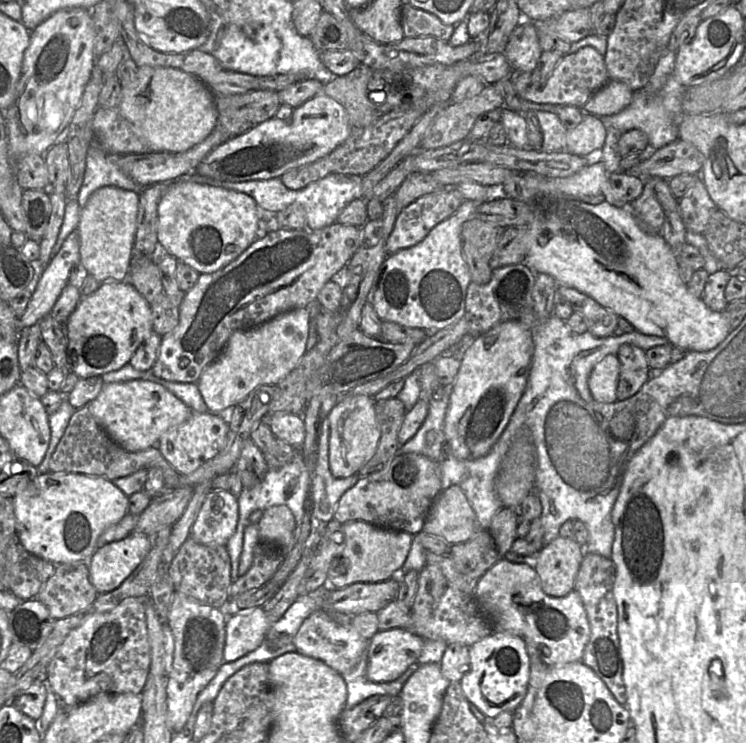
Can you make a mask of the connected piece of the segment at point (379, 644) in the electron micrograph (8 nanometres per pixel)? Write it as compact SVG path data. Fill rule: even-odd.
M394 628L378 631L368 641L367 678L377 683L398 679L410 666L417 664L424 641L420 636L406 629Z

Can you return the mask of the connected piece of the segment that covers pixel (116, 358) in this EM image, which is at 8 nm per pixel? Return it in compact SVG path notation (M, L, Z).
M128 280L103 282L92 294L81 297L77 307L69 316L65 329L68 338L69 371L74 372L80 379L101 376L129 363L135 350L153 331L151 306Z

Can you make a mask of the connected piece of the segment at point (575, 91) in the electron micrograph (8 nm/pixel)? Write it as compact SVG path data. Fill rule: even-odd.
M583 47L558 62L546 85L541 90L530 86L519 93L519 98L538 104L567 105L583 110L585 104L609 80L603 56L592 47Z

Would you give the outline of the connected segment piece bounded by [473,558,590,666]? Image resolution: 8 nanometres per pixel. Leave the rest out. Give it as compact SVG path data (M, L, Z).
M501 558L479 579L473 596L482 611L492 621L495 631L502 631L520 636L524 640L530 640L547 666L582 660L585 646L590 637L590 626L582 599L575 590L564 597L549 596L541 588L534 567L526 563L513 563Z

